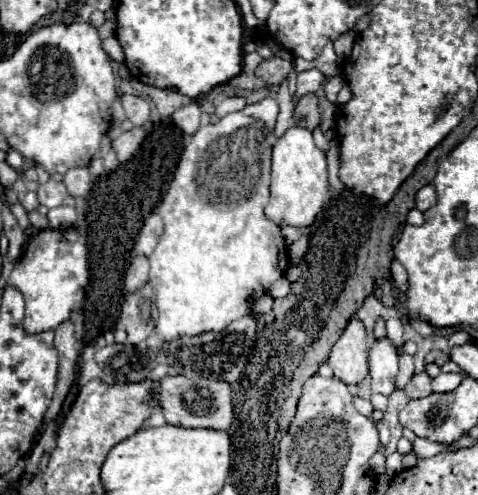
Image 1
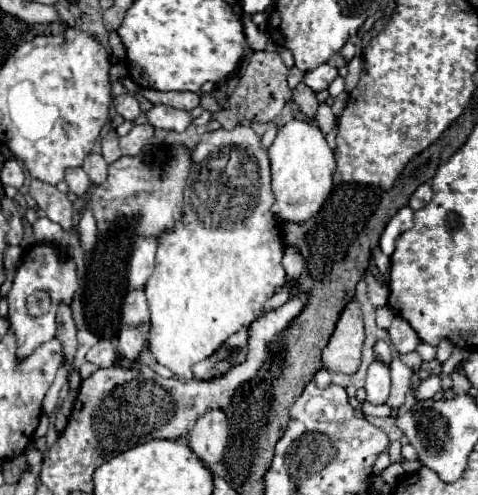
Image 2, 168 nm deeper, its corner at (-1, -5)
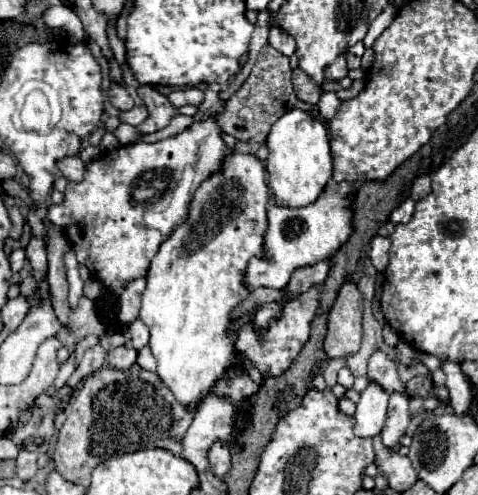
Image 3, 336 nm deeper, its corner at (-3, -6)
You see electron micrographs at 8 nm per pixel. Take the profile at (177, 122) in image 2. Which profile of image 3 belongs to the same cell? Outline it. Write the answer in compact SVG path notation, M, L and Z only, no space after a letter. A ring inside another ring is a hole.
M135 106L135 108L127 110L127 112L119 112L119 120L131 126L139 126L147 116L149 116L149 112L147 112L145 106Z

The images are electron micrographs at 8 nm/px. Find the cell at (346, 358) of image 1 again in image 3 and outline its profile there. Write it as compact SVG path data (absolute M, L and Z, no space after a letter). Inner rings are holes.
M353 282L339 288L335 306L329 310L325 352L329 358L347 358L361 344L361 292Z

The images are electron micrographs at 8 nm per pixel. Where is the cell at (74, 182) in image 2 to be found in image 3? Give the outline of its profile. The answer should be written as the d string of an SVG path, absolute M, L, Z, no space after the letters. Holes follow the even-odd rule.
M67 156L59 160L61 174L69 180L69 182L81 182L83 174L85 174L85 162L79 156Z

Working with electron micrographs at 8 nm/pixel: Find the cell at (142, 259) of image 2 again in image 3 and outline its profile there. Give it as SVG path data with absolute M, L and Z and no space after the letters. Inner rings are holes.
M137 278L123 288L123 292L119 296L119 304L117 304L117 320L121 324L133 322L139 316L143 290L145 290L145 278Z

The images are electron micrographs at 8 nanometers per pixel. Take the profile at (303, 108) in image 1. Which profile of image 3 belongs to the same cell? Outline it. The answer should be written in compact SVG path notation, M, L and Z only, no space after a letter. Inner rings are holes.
M299 68L293 70L293 86L295 86L295 94L299 100L307 102L307 104L317 104L321 98L321 88Z

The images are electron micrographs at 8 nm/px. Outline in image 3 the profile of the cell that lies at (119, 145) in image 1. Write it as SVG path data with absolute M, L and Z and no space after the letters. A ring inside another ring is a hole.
M141 86L137 92L141 94L141 98L143 98L143 102L145 102L147 110L149 110L149 116L139 126L139 132L151 134L155 130L161 130L177 114L177 108L171 106L171 102L167 100L167 96L163 96L161 92L157 92L153 86Z

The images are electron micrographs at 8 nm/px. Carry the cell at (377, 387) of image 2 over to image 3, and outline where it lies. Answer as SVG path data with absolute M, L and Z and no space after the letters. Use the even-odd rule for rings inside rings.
M375 382L367 386L367 390L361 394L357 402L357 410L353 414L355 418L355 436L359 438L373 438L381 434L381 428L387 418L387 400L389 396L383 392L383 388Z

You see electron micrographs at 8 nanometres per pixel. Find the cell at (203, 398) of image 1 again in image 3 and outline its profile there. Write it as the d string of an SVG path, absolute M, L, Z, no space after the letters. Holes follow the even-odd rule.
M223 442L213 444L213 448L209 450L209 464L211 464L211 472L219 478L231 468L231 454Z

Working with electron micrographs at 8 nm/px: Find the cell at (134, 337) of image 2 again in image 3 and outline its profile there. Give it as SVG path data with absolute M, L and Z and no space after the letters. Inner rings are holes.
M119 346L119 348L113 348L107 356L107 366L113 368L113 370L129 370L137 360L137 352L131 348L125 348L125 346Z

